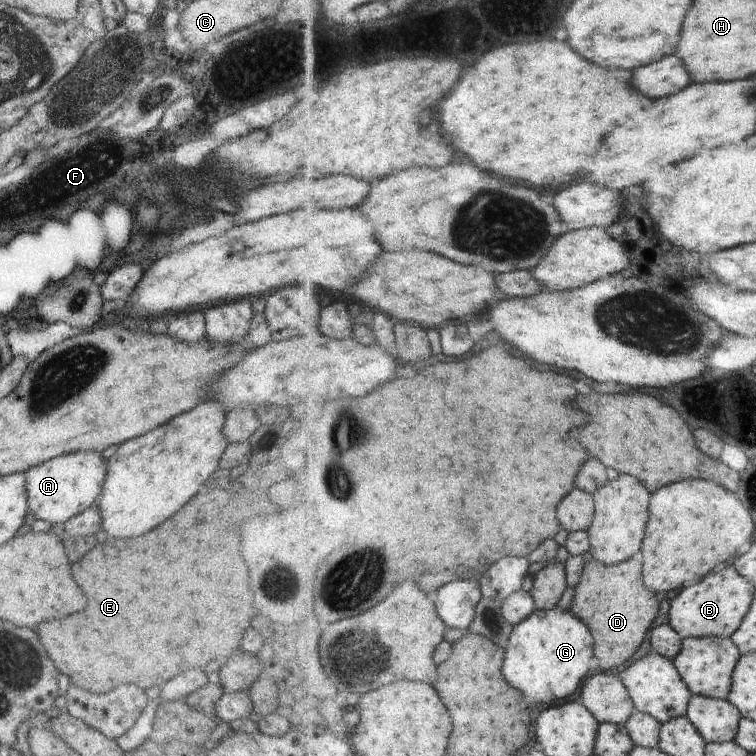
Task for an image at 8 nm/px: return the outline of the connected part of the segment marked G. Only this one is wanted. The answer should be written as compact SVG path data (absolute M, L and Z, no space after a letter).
M537 608L524 622L515 626L506 654L506 678L512 686L518 686L518 690L532 696L536 702L558 702L578 692L582 680L586 680L592 670L590 664L594 656L594 634L584 620L562 608Z

